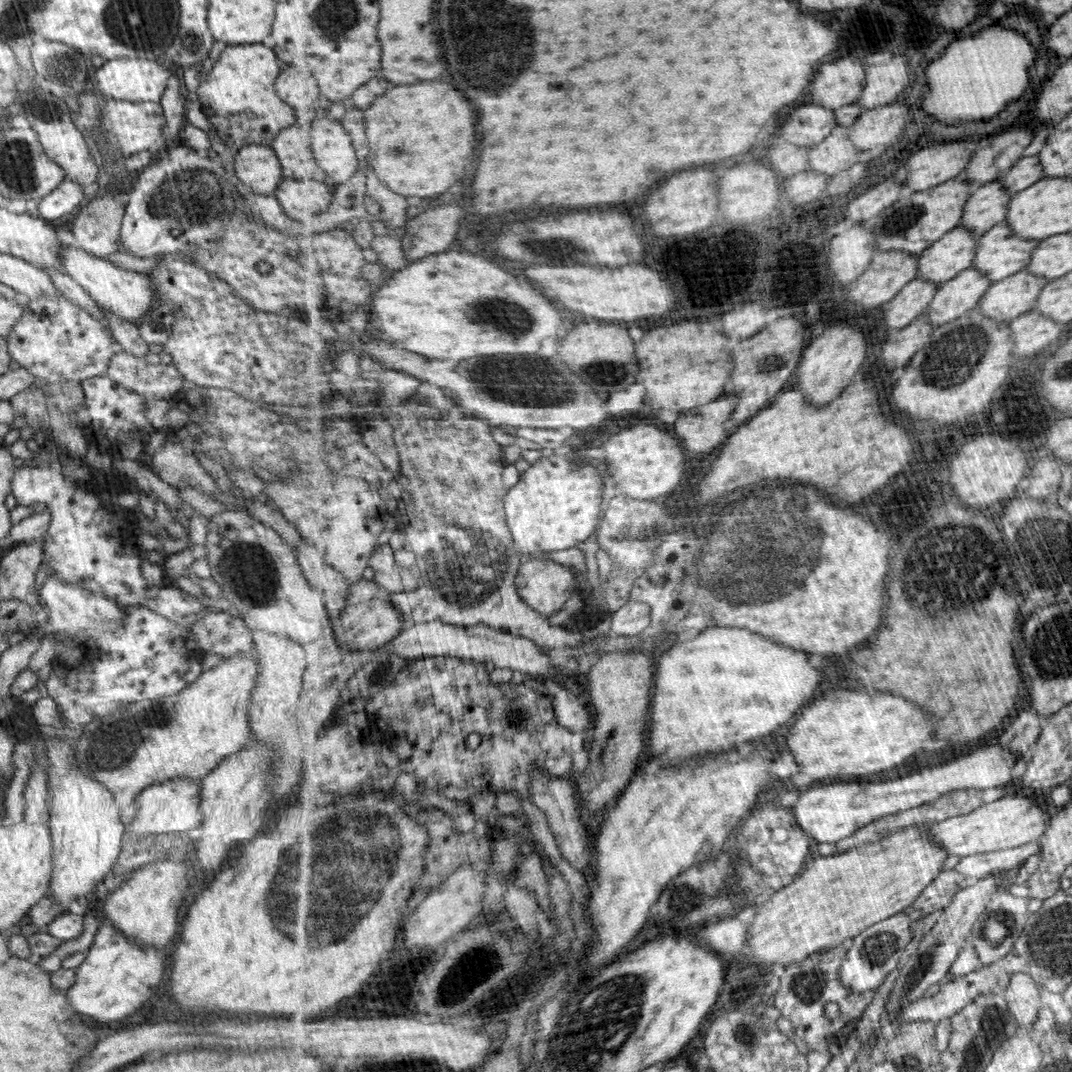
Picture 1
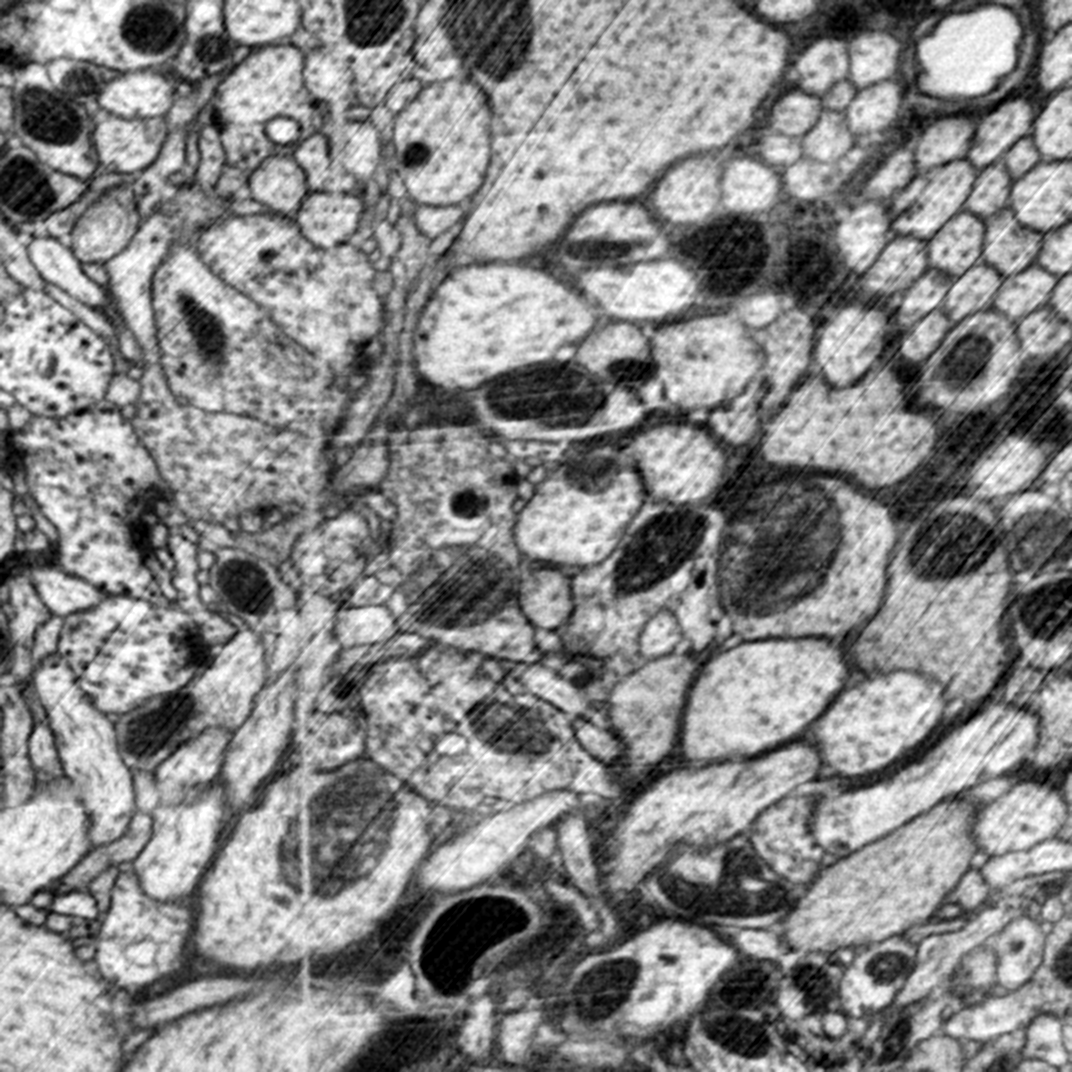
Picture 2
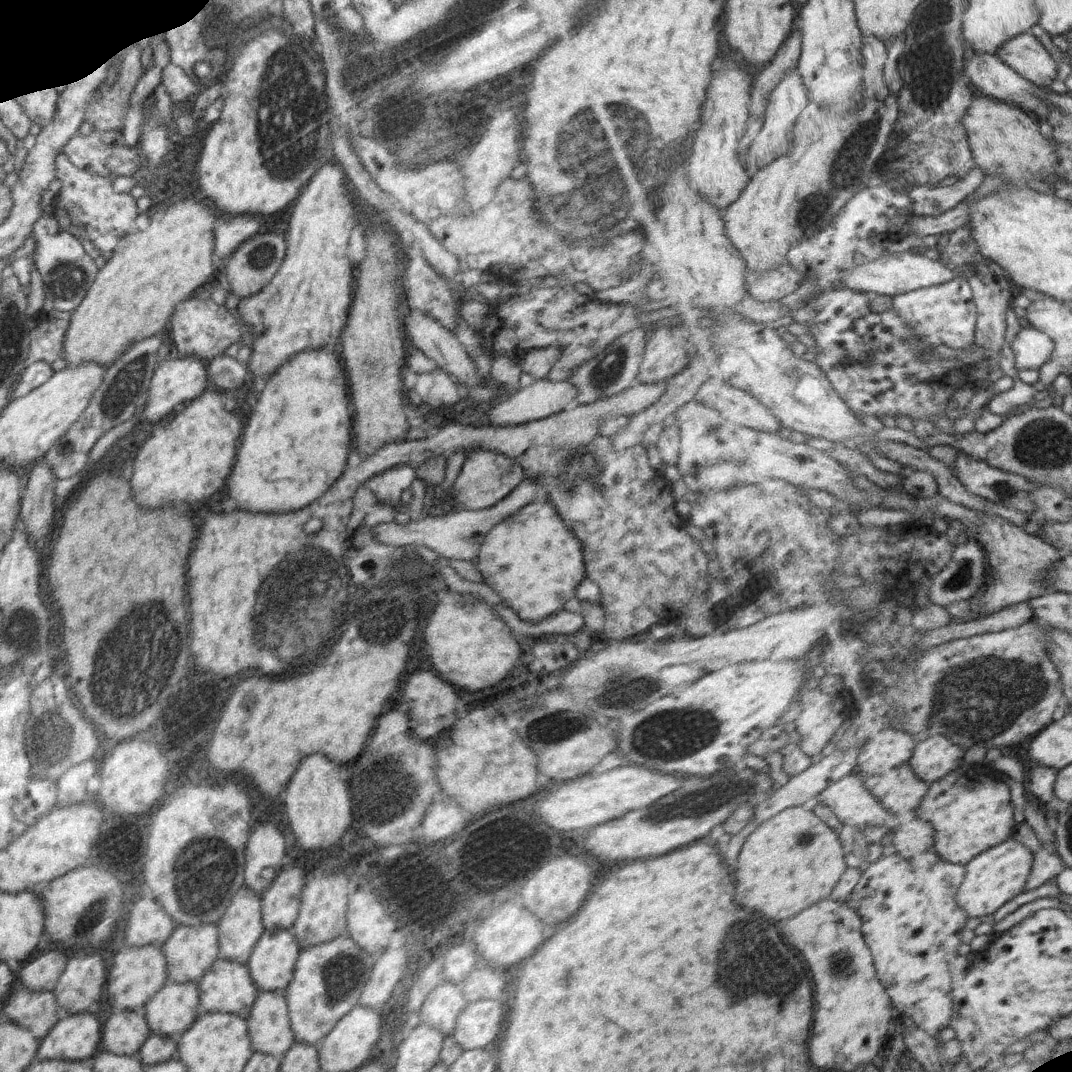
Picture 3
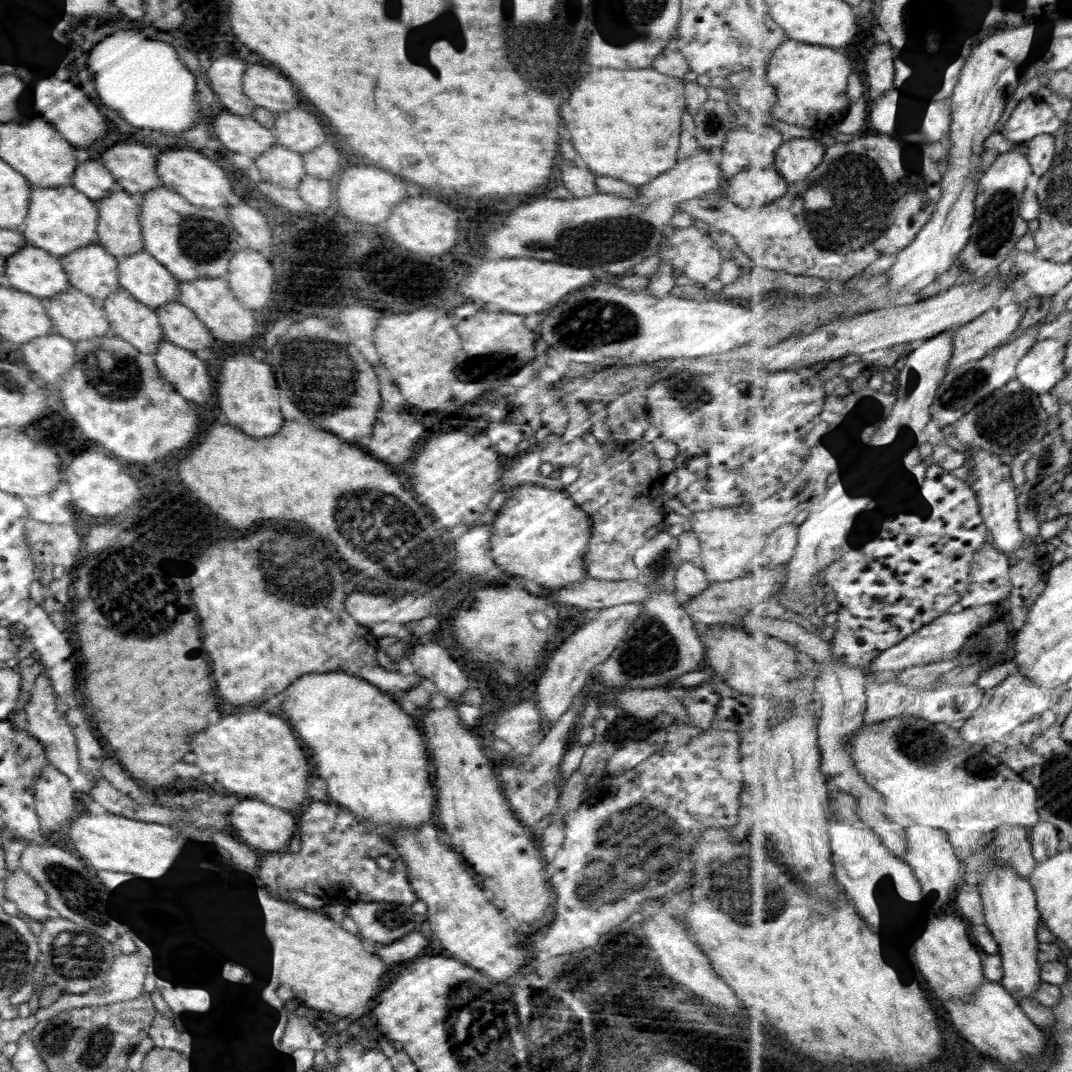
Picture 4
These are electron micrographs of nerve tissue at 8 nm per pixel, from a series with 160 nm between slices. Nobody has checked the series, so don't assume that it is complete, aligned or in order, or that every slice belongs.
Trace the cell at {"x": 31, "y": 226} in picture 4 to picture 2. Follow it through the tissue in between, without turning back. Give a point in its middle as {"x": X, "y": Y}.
{"x": 1051, "y": 196}

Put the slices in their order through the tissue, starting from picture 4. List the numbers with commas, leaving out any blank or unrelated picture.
4, 3, 1, 2

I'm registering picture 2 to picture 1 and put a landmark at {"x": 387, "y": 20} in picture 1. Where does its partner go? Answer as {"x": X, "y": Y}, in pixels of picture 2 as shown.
{"x": 424, "y": 12}

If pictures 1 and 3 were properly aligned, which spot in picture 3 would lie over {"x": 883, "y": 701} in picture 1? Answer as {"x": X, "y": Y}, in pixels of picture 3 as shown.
{"x": 164, "y": 517}

